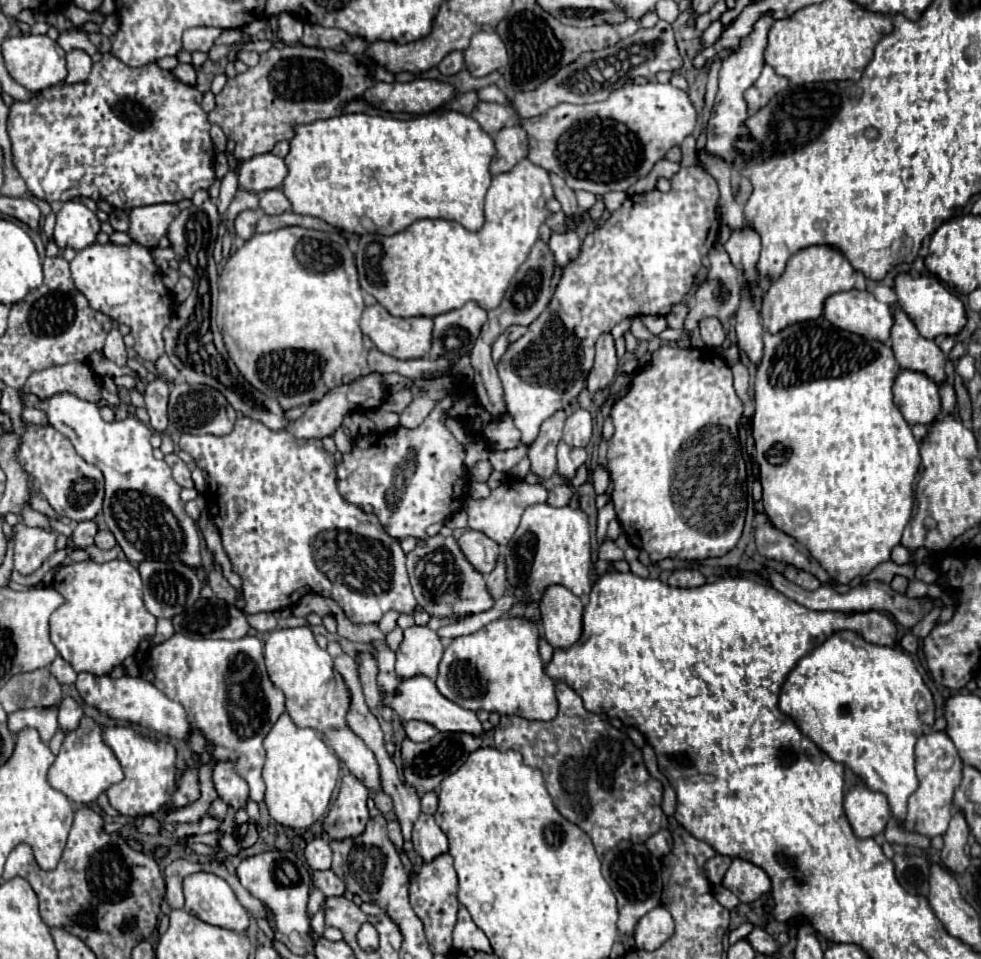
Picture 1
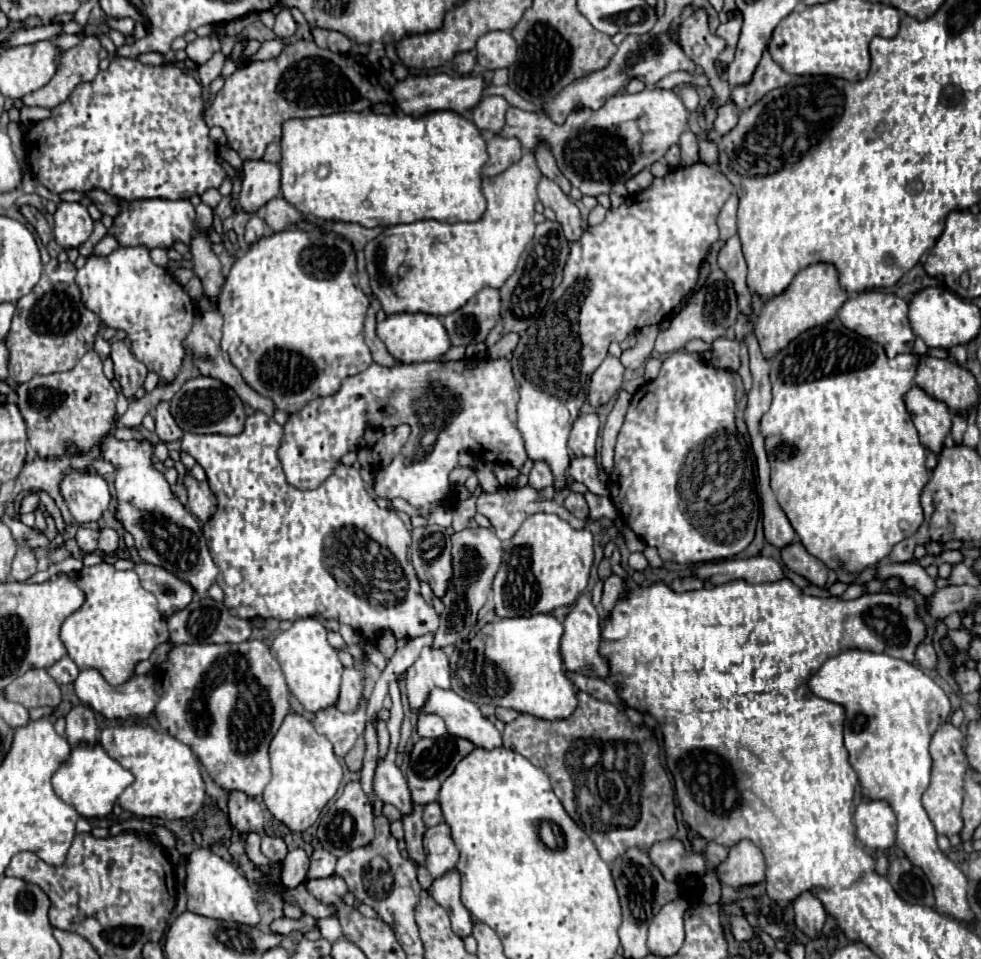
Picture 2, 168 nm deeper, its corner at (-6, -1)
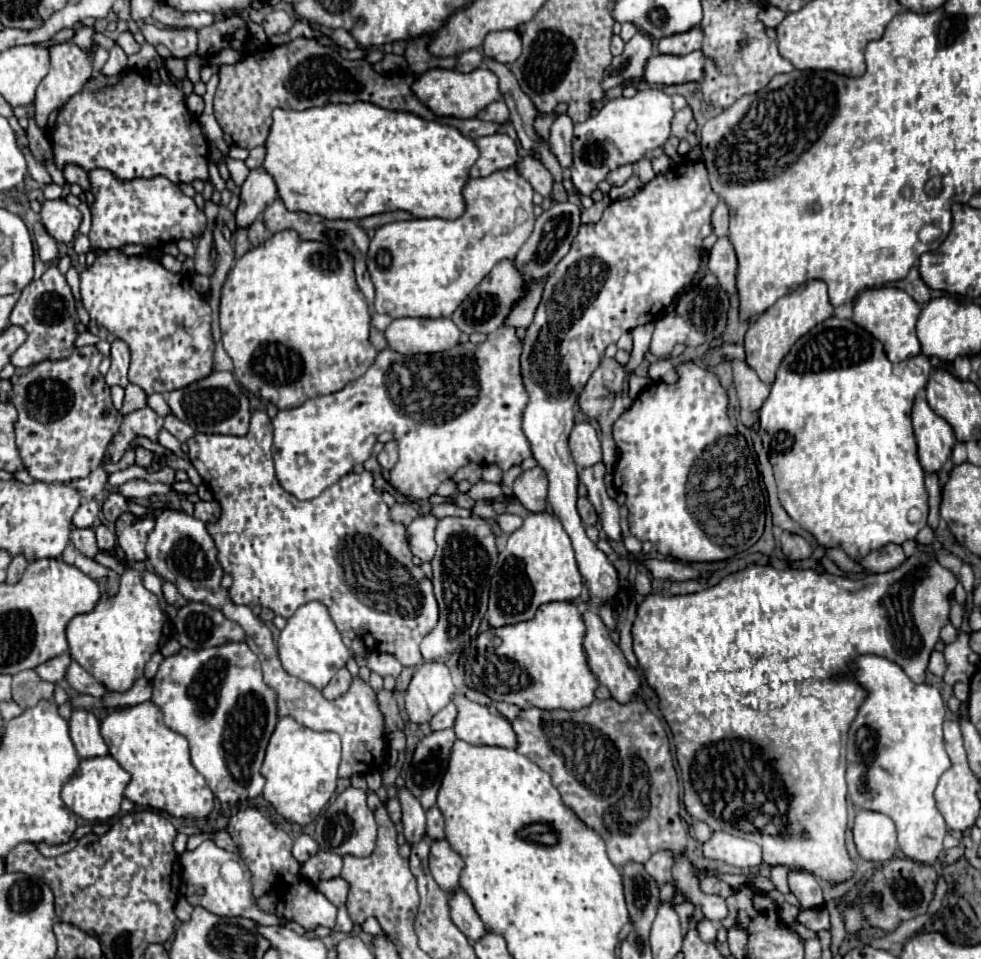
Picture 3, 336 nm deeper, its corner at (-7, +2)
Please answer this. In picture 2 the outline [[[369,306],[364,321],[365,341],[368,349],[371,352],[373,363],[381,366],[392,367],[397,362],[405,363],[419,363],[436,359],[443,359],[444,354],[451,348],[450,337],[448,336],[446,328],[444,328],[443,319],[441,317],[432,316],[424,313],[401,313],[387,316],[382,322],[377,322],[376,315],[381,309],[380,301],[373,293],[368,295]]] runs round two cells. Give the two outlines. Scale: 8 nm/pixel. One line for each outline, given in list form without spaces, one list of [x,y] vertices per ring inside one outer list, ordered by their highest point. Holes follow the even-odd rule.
[[[373,293],[368,295],[367,298],[369,298],[369,306],[364,321],[366,344],[371,352],[373,363],[380,364],[381,366],[392,367],[396,364],[397,360],[388,353],[388,349],[385,348],[384,343],[382,343],[382,340],[378,338],[376,333],[376,315],[378,314],[378,310],[381,309],[380,301],[378,301],[376,295]]]
[[[401,313],[387,316],[384,321],[377,322],[376,333],[397,362],[419,363],[443,359],[444,354],[451,348],[443,319],[431,314]]]

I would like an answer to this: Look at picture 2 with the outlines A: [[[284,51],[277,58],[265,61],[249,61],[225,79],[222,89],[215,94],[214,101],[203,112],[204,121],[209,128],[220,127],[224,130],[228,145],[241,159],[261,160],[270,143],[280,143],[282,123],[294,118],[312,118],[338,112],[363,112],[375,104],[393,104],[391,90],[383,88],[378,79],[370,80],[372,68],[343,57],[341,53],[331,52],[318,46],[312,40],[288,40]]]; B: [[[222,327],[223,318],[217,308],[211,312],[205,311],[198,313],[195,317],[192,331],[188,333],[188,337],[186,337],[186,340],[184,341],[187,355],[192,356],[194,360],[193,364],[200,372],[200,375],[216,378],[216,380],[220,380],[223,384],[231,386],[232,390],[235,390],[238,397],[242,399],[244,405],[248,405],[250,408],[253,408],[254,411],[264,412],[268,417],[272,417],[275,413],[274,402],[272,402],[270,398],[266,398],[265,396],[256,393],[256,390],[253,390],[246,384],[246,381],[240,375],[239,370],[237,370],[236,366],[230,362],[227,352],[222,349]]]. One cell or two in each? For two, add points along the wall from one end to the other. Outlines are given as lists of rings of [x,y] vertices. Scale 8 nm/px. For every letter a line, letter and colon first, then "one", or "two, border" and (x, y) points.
A: one
B: one

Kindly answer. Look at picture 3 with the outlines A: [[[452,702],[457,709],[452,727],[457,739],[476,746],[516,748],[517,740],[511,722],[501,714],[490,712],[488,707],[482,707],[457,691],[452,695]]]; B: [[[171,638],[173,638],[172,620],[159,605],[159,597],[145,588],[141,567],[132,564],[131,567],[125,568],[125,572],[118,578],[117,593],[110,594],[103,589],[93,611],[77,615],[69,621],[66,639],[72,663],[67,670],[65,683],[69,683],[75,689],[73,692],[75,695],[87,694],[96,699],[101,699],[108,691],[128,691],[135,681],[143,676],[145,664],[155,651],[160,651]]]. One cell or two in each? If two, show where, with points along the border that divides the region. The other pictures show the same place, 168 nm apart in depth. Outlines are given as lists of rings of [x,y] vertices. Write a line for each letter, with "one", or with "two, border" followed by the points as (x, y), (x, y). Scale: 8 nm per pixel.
A: one
B: two, border (72, 661), (78, 662), (108, 690)

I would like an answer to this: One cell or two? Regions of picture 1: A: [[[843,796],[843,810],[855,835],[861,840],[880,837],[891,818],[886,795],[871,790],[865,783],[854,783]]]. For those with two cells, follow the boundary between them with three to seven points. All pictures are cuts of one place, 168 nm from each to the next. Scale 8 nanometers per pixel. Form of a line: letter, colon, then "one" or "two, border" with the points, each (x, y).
A: one

